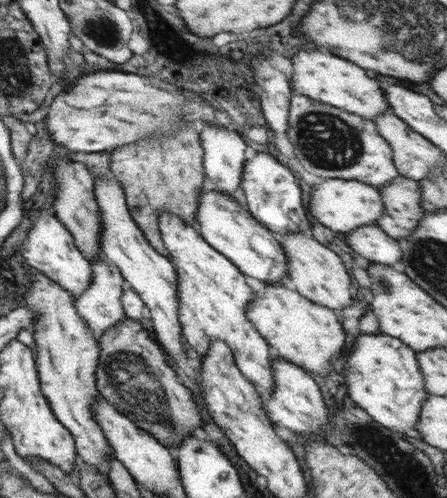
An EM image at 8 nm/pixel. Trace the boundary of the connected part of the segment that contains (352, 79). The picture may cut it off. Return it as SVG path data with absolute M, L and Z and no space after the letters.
M300 50L296 56L292 56L292 68L294 68L292 94L304 94L308 98L314 98L315 101L370 120L387 110L391 112L378 79L370 78L362 68L354 66L353 62L348 62L344 58L332 56L332 53L325 50Z

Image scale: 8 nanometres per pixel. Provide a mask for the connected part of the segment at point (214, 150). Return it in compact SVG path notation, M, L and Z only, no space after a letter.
M210 125L210 128L202 128L200 141L203 148L203 169L206 176L208 188L212 191L222 191L232 196L243 207L247 206L243 190L240 188L242 173L245 165L244 150L246 148L242 134L232 128L217 127Z

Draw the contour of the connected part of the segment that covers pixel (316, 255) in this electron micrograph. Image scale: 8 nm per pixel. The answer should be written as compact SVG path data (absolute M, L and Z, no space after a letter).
M288 233L278 236L287 258L288 284L312 302L340 313L341 308L353 301L352 281L344 262L334 251L304 233Z

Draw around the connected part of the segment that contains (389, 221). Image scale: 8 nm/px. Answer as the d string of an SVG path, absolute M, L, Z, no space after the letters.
M398 175L381 186L379 191L383 213L376 224L396 240L410 236L418 226L418 221L426 214L421 205L420 183Z

